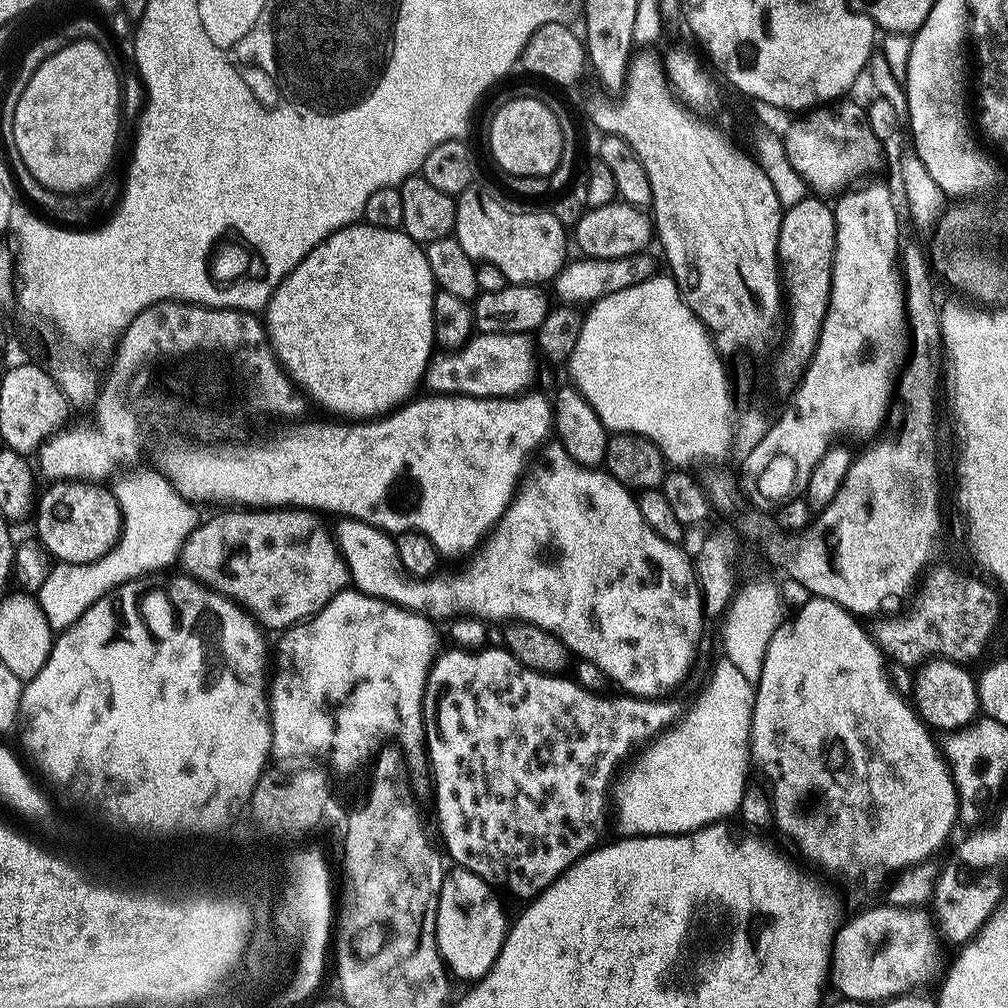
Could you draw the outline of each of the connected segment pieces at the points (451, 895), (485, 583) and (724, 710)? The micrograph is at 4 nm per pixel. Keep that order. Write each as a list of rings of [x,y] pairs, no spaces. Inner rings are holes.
[[[459,866],[453,867],[442,882],[440,894],[436,897],[436,945],[455,979],[457,976],[467,982],[480,980],[492,968],[504,944],[510,920],[504,917],[491,891],[488,881]]]
[[[548,442],[543,445],[540,460],[544,464],[536,464],[532,469],[523,473],[514,495],[496,520],[494,527],[488,532],[486,539],[471,553],[472,561],[465,568],[457,572],[448,572],[445,576],[429,575],[427,578],[413,578],[409,573],[398,567],[396,559],[396,542],[383,528],[376,528],[361,520],[341,519],[337,528],[334,528],[334,539],[344,557],[351,583],[355,591],[365,592],[368,596],[376,596],[380,600],[391,600],[400,608],[409,608],[411,612],[419,612],[433,622],[451,621],[459,616],[474,616],[477,620],[493,622],[519,622],[533,624],[536,628],[556,636],[568,647],[569,653],[575,654],[580,660],[588,660],[603,672],[609,681],[617,684],[617,689],[627,695],[641,698],[664,698],[667,692],[672,692],[688,676],[692,663],[696,660],[696,651],[700,648],[700,639],[704,636],[704,598],[700,594],[700,583],[696,580],[696,569],[690,556],[683,552],[683,547],[663,540],[650,526],[646,526],[646,518],[636,506],[633,493],[624,484],[619,484],[607,470],[593,470],[576,464],[566,454],[566,450],[559,442]]]
[[[725,658],[719,660],[712,668],[712,677],[704,693],[693,702],[692,709],[680,721],[677,719],[671,726],[665,727],[647,745],[649,748],[629,766],[628,773],[617,782],[616,828],[621,837],[682,836],[721,821],[724,818],[722,816],[735,817],[739,813],[750,765],[756,690],[732,662]]]

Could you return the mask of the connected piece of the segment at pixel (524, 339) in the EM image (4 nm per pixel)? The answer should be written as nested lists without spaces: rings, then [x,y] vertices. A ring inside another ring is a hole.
[[[485,332],[473,335],[472,339],[463,348],[444,354],[444,357],[433,359],[429,363],[426,373],[426,384],[431,391],[445,396],[503,396],[516,398],[527,393],[533,387],[532,379],[536,376],[537,349],[531,335],[523,332]]]

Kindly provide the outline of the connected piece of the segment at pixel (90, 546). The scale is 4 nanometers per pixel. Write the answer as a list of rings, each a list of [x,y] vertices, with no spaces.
[[[80,478],[52,482],[41,496],[39,493],[34,504],[35,516],[35,535],[44,551],[67,565],[93,563],[111,551],[121,536],[119,504],[100,482],[85,482]]]

